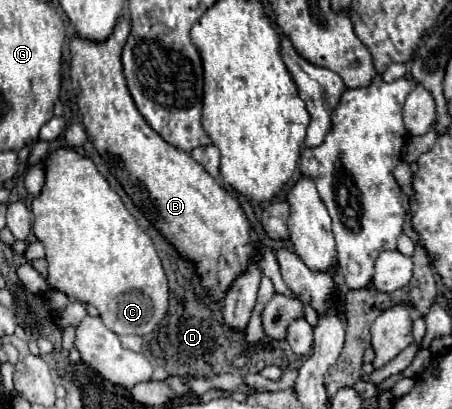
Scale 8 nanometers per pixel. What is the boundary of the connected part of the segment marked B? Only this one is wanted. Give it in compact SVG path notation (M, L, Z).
M118 19L114 33L106 41L90 41L78 35L70 41L70 77L78 95L84 129L112 175L122 183L138 209L148 215L146 219L162 231L180 255L196 263L202 285L210 289L214 299L222 299L256 251L248 219L232 193L224 191L190 153L168 145L138 113L120 63L120 53L128 35L130 21Z

